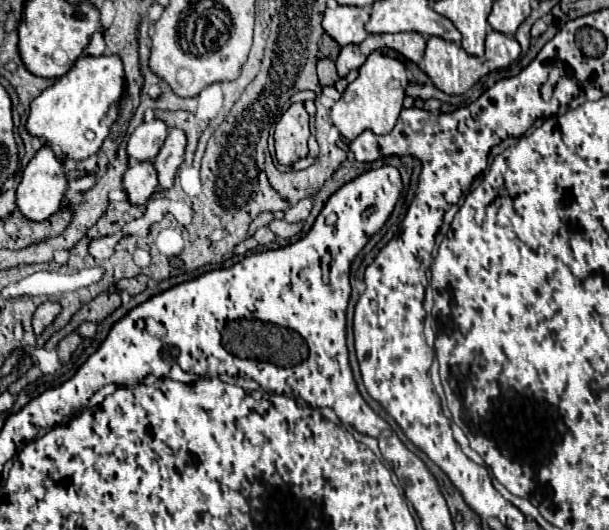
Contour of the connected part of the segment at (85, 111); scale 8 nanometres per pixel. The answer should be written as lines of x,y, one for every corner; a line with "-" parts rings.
114,54
112,56
82,56
76,60
76,64
72,66
68,74
58,78
54,86
46,88
46,92
42,92
42,96
38,96
38,100
32,102
26,128
30,134
38,138
46,138
48,144
60,146
64,156
74,160
84,160
96,154
102,142
106,140
110,126
118,118
118,106
120,106
122,94
124,94
124,66
120,56
114,56

